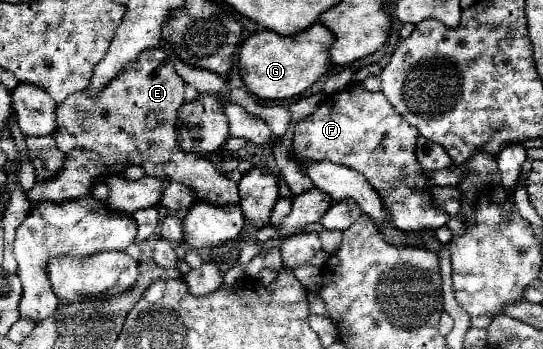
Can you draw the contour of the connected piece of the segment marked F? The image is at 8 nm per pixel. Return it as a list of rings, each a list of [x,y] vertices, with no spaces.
[[[354,83],[344,91],[330,95],[328,103],[322,103],[316,113],[296,123],[292,147],[298,157],[332,161],[360,171],[392,211],[392,223],[396,229],[438,229],[446,225],[450,217],[430,205],[430,195],[426,193],[430,183],[426,181],[426,171],[420,167],[414,155],[416,139],[416,127],[404,123],[402,115],[396,115],[396,109],[388,103],[388,99],[384,99],[382,91],[372,93],[360,83]]]

